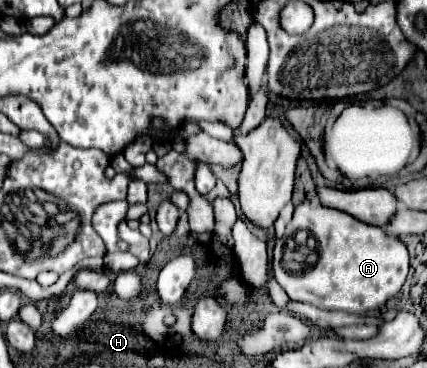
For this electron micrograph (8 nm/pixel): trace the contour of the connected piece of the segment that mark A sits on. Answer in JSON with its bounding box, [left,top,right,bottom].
[271,199,409,315]

